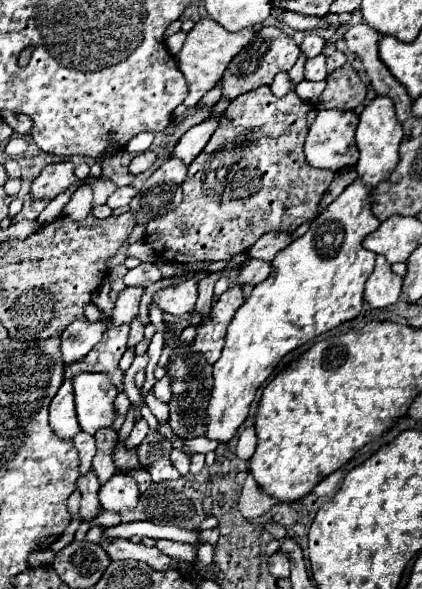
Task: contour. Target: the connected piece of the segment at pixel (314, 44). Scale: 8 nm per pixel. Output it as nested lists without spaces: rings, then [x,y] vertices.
[[[310,33],[310,35],[306,35],[304,41],[300,43],[300,49],[302,49],[302,53],[304,53],[308,59],[312,59],[312,57],[316,57],[316,55],[322,53],[322,49],[324,49],[324,39],[322,39],[320,35],[316,35],[316,33]]]

